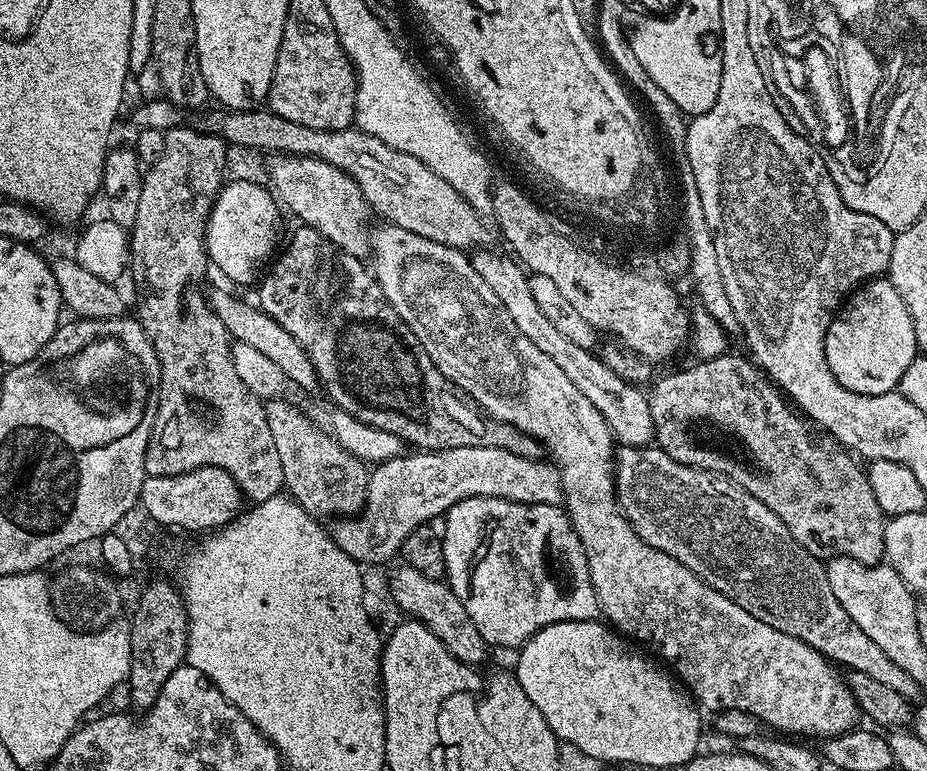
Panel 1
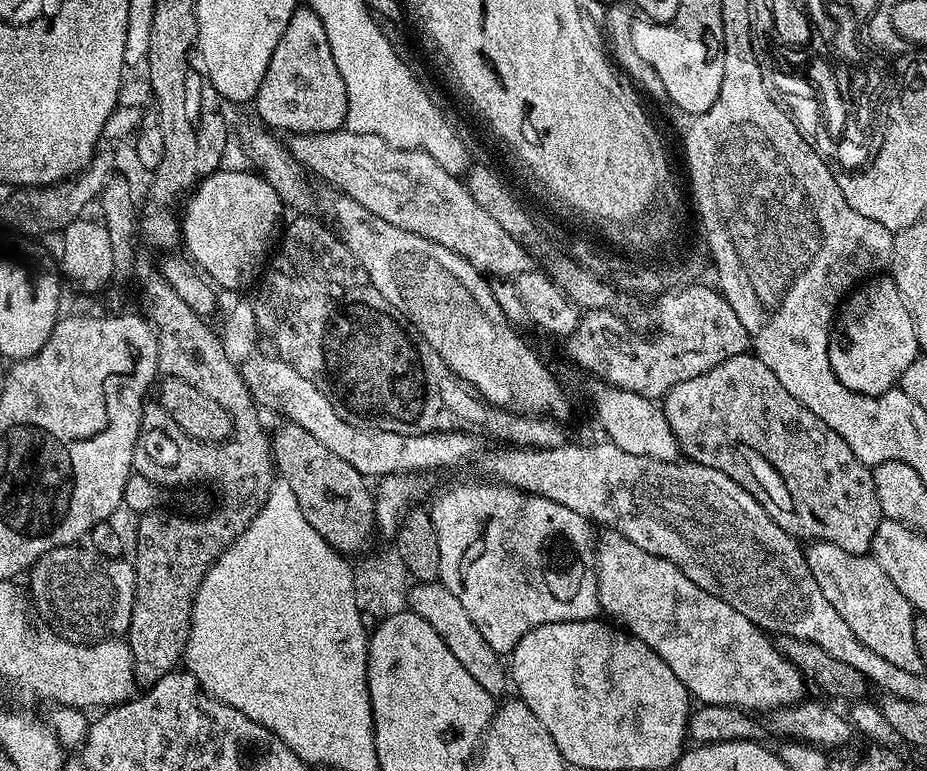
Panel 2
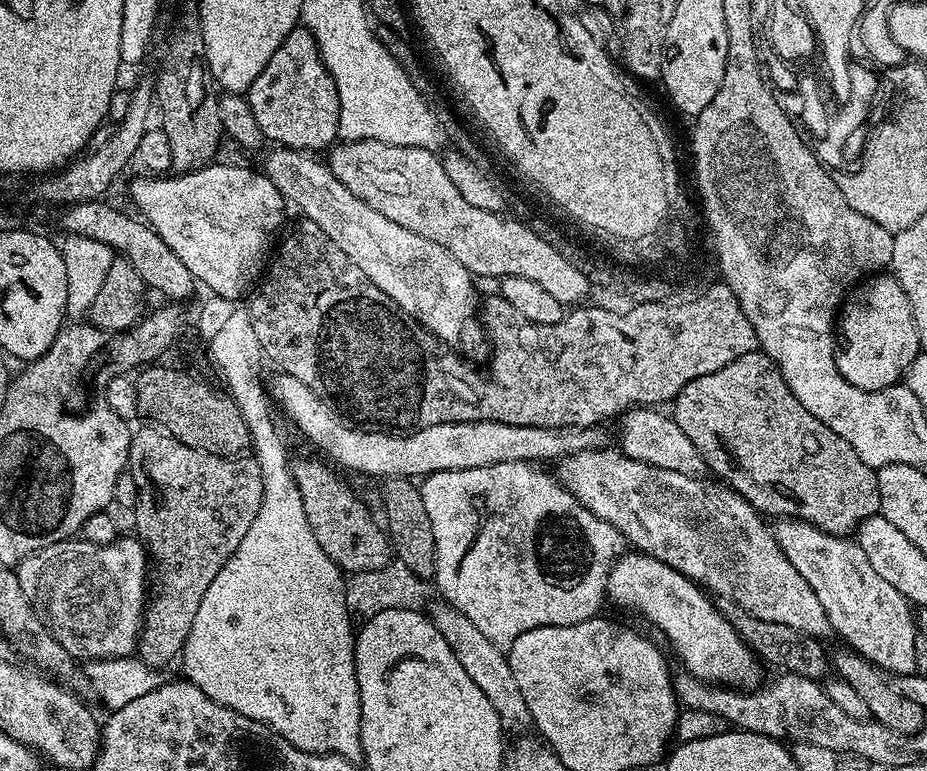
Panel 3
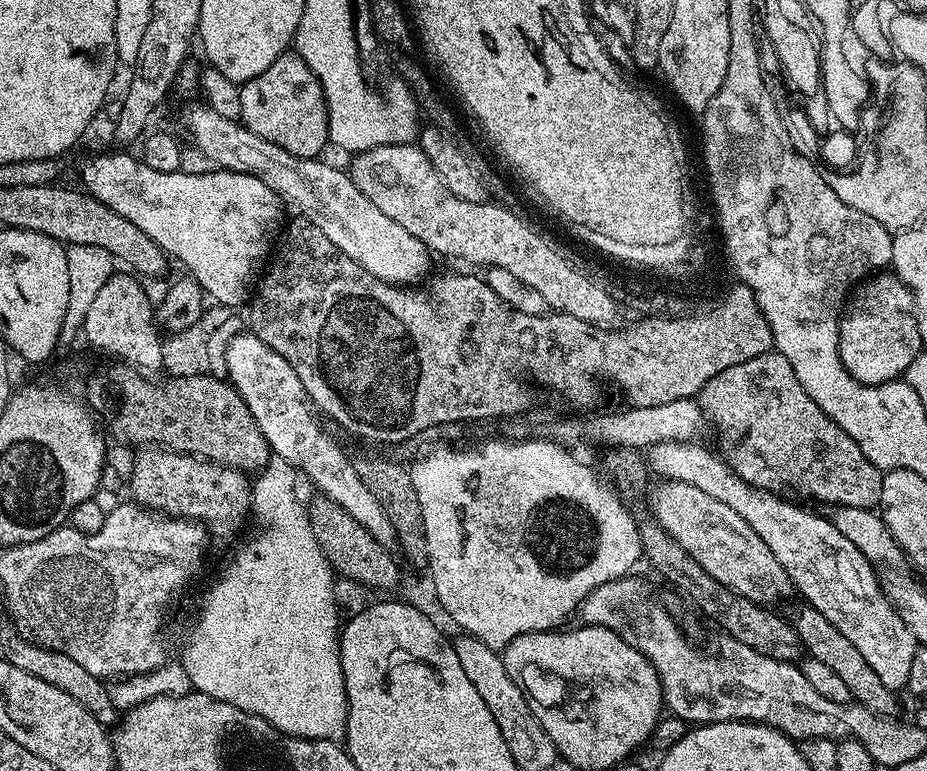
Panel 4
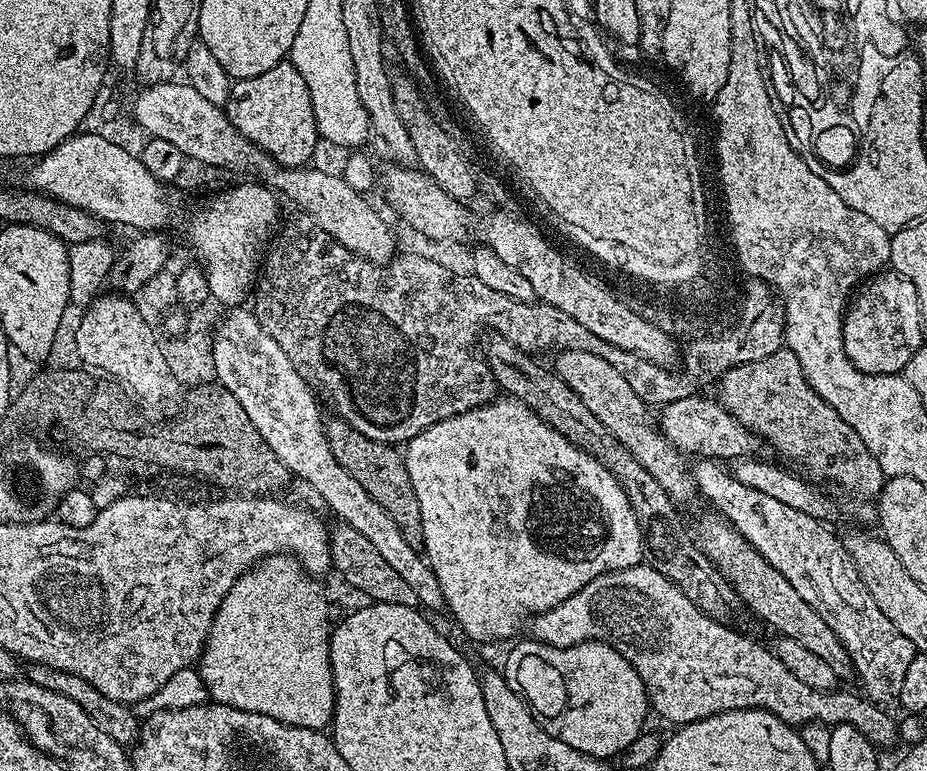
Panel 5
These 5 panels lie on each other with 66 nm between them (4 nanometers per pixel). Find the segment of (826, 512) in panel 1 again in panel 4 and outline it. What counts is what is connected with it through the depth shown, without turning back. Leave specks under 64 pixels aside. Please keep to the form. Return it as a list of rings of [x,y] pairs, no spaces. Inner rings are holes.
[[[773,350],[758,354],[758,358],[750,358],[750,362],[714,374],[698,393],[698,403],[704,411],[705,421],[711,427],[713,424],[724,439],[723,455],[728,467],[747,484],[763,488],[768,494],[779,493],[782,490],[779,488],[789,488],[800,496],[809,496],[820,504],[832,504],[836,508],[875,509],[879,505],[884,473],[866,458],[866,454],[862,454],[862,450],[858,450],[858,442],[854,442],[854,438],[827,416],[806,390],[802,390],[794,366],[790,366],[780,352]]]

